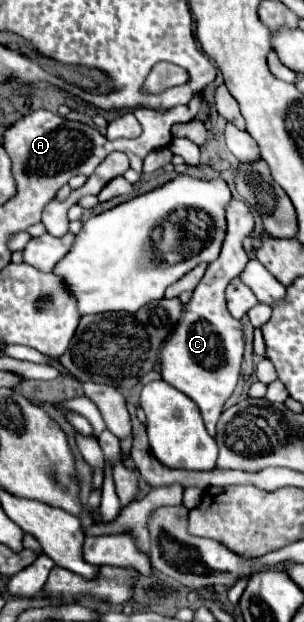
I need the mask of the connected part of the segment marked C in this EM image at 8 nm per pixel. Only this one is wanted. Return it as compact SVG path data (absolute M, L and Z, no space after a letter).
M231 201L227 209L227 235L223 241L223 249L217 261L209 263L205 277L193 291L193 299L187 303L183 319L177 323L173 337L169 337L161 349L161 375L163 379L191 397L201 409L205 427L211 435L215 435L217 421L223 413L225 401L235 391L235 385L241 375L243 363L243 325L233 319L227 301L225 289L235 279L241 269L245 269L249 255L243 249L243 239L253 235L255 219L245 201Z

